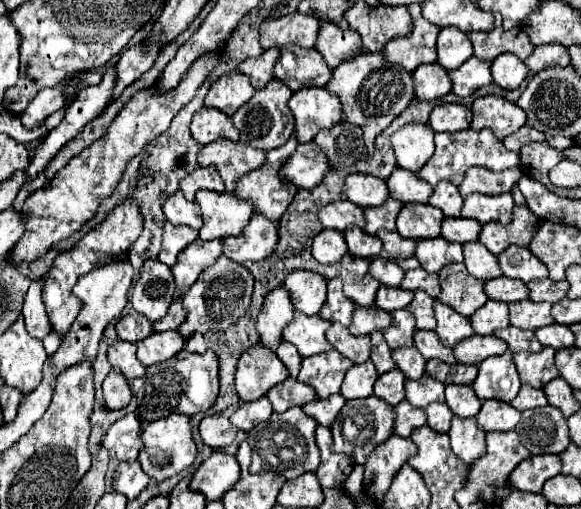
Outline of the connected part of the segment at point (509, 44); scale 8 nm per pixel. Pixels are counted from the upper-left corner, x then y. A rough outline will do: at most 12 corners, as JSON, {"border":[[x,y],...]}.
{"border":[[522,28],[472,32],[474,56],[488,62],[504,52],[526,60],[534,52]]}

